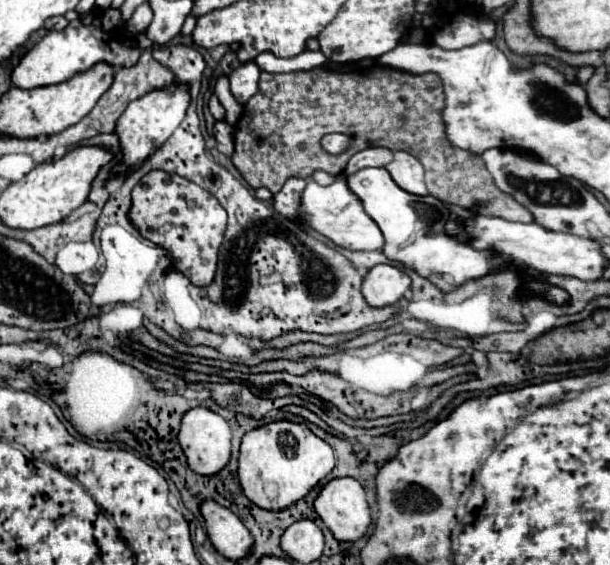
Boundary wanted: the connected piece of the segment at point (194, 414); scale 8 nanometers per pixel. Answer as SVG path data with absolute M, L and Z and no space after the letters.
M193 407L183 413L181 417L181 431L179 431L179 445L187 457L189 467L199 475L215 475L219 473L229 457L231 457L231 429L227 421L213 413L207 407Z

